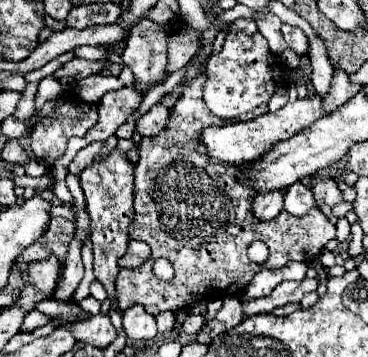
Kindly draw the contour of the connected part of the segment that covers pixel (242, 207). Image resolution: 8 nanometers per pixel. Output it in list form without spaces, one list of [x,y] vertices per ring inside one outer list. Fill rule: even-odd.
[[[205,74],[197,76],[195,80],[187,82],[181,98],[171,108],[167,126],[157,136],[141,140],[141,158],[135,166],[135,194],[133,194],[133,210],[135,218],[129,228],[129,236],[133,240],[143,240],[151,248],[149,260],[135,268],[127,270],[123,268],[117,276],[117,302],[121,310],[127,310],[135,304],[141,304],[149,314],[157,316],[163,310],[183,310],[187,304],[195,302],[207,302],[213,298],[225,298],[241,294],[251,278],[261,272],[263,268],[277,270],[293,260],[305,260],[311,262],[319,256],[323,246],[335,238],[335,226],[319,212],[311,210],[311,216],[291,216],[289,212],[282,210],[281,214],[269,222],[261,222],[251,214],[251,188],[243,188],[243,184],[235,184],[235,178],[231,172],[235,172],[233,164],[211,164],[203,152],[199,152],[199,128],[207,126],[225,126],[227,120],[219,120],[209,108],[205,108],[203,102],[203,84]],[[253,240],[261,240],[269,248],[269,258],[265,264],[253,264],[247,256],[247,246]],[[157,258],[167,258],[175,268],[175,278],[171,282],[163,282],[153,274],[153,262]]]

